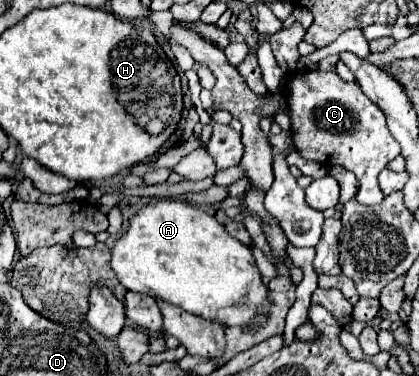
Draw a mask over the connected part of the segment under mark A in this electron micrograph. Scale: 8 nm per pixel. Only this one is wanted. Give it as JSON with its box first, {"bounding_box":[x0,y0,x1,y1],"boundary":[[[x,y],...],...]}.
{"bounding_box":[110,200,268,326],"boundary":[[[182,200],[150,202],[130,218],[128,230],[116,240],[110,252],[112,252],[110,266],[116,272],[120,284],[126,286],[126,290],[158,296],[192,314],[198,314],[206,320],[214,320],[226,326],[248,326],[250,322],[256,324],[266,322],[264,316],[256,316],[256,308],[268,306],[266,300],[268,286],[264,284],[256,268],[252,250],[242,246],[236,238],[232,238],[220,222],[216,222],[200,208],[194,208]]]}

